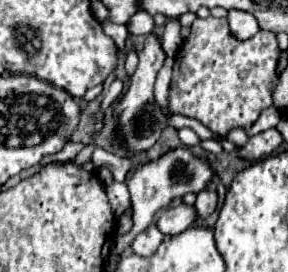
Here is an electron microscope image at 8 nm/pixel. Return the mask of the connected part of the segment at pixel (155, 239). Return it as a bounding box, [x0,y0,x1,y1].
[131,224,163,256]

